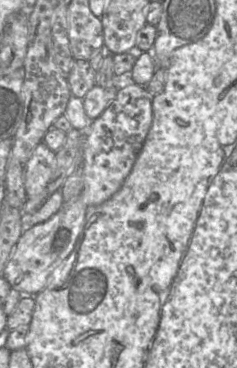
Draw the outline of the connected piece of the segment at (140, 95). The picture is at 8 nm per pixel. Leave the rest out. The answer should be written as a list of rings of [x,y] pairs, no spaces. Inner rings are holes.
[[[129,80],[121,81],[116,96],[103,113],[94,119],[86,131],[82,131],[82,150],[84,155],[84,187],[79,198],[88,206],[96,206],[109,200],[122,186],[130,174],[142,149],[153,121],[152,97],[144,87]]]

